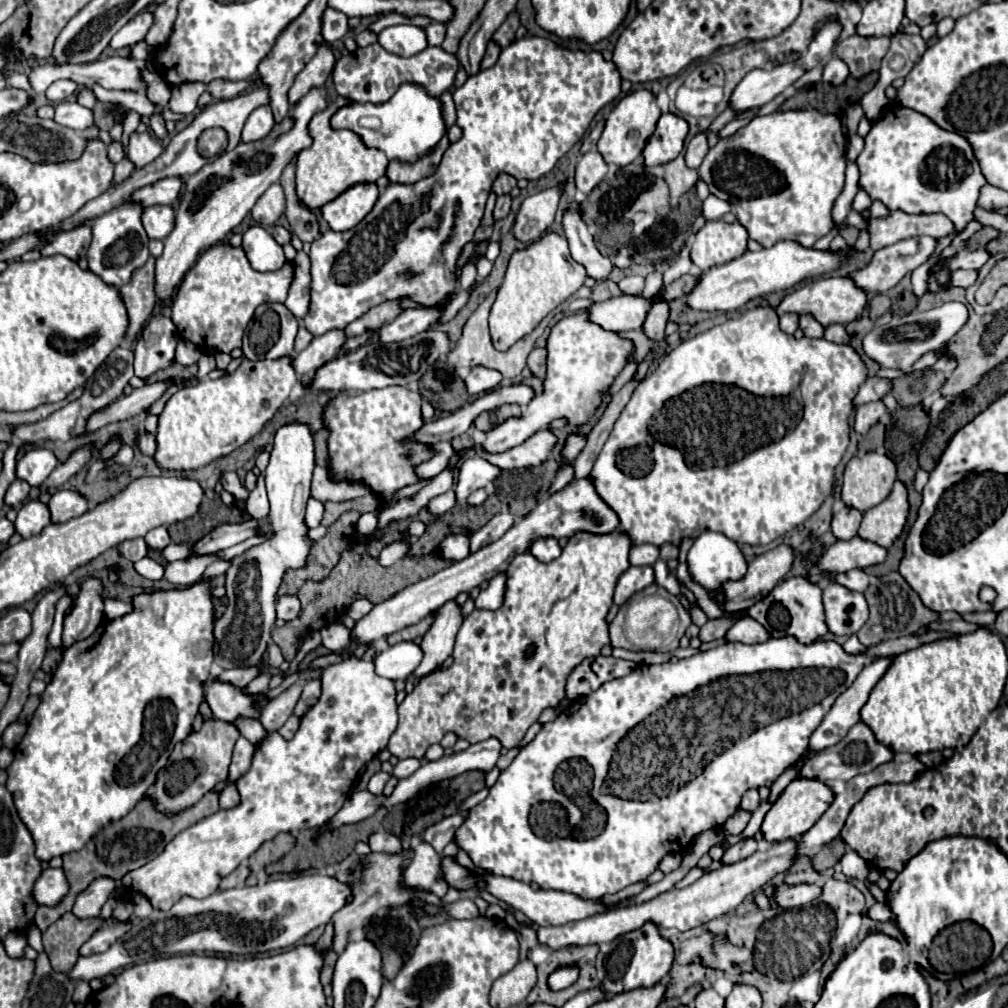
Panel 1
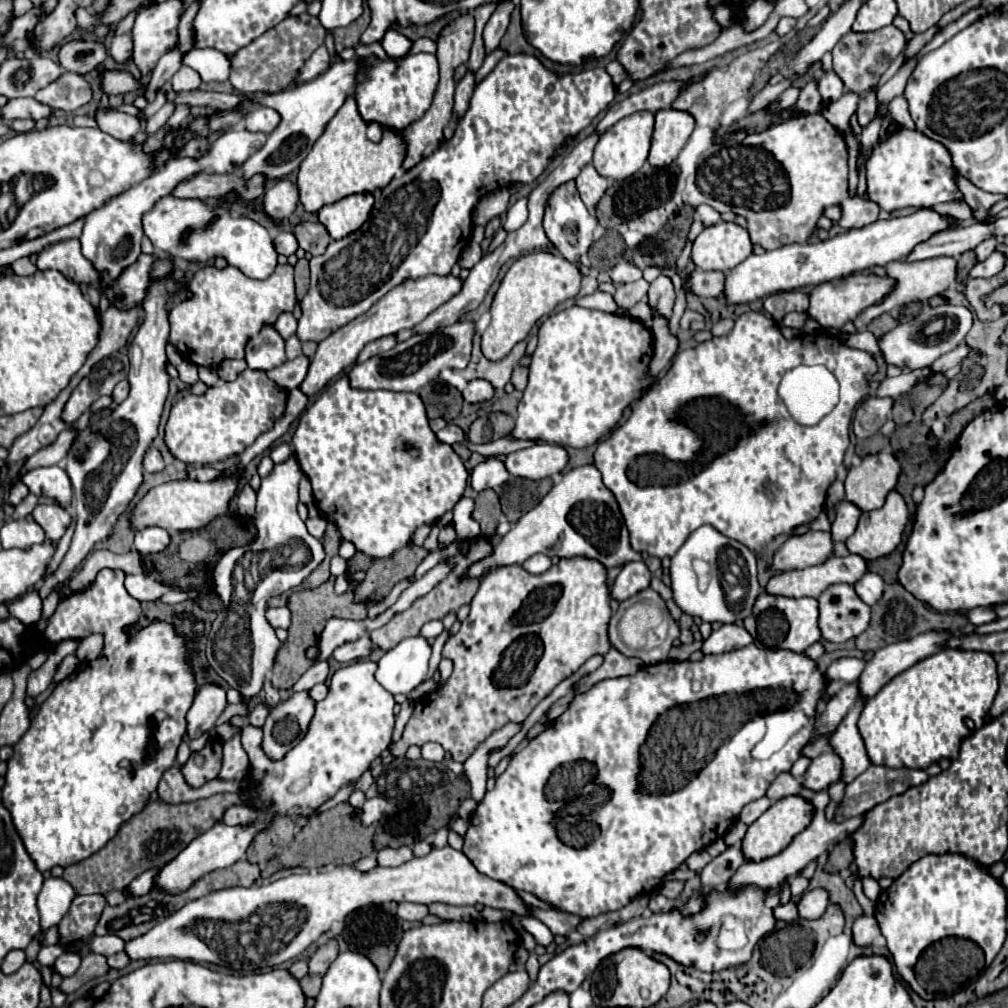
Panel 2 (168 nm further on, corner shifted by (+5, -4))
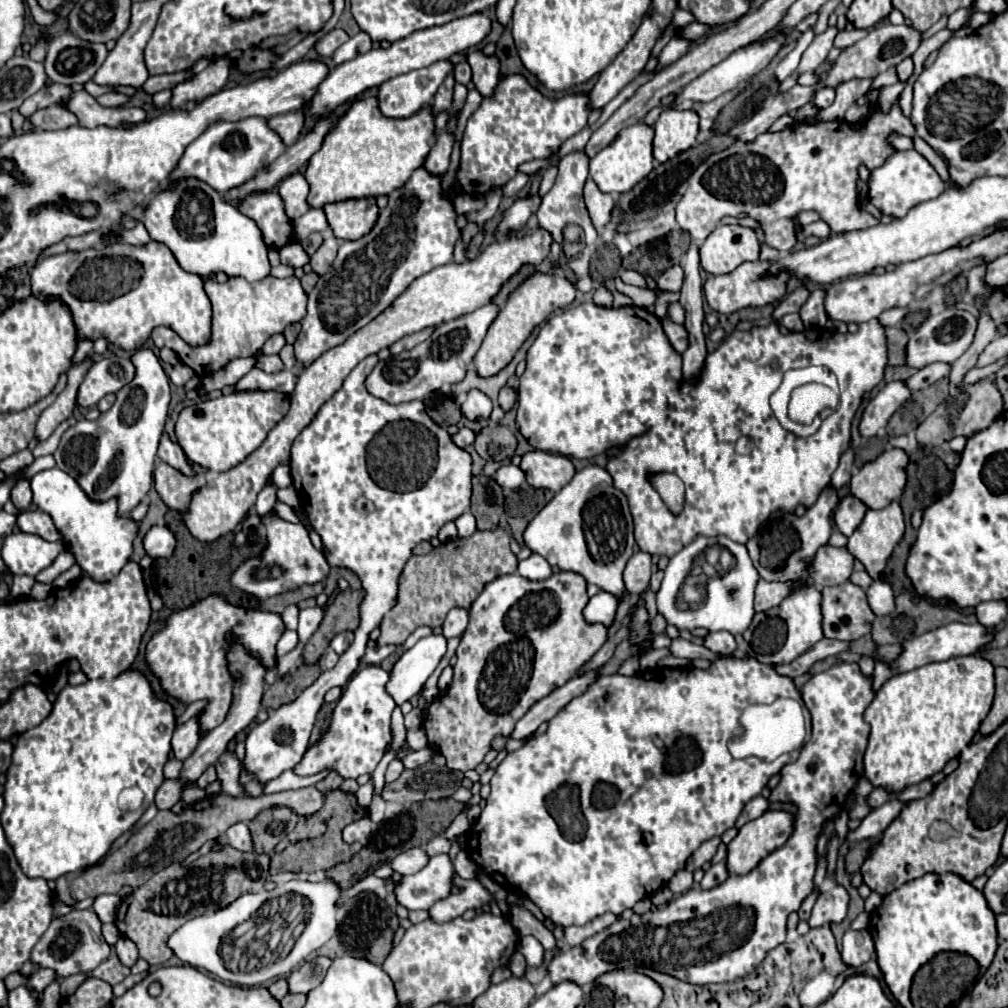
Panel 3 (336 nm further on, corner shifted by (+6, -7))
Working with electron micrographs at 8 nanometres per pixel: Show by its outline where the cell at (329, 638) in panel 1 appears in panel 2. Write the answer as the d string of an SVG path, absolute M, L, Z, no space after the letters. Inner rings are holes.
M361 637L357 641L345 643L341 647L337 647L333 651L333 659L341 661L341 663L349 663L349 661L357 661L357 659L367 659L373 651L373 643L369 637Z

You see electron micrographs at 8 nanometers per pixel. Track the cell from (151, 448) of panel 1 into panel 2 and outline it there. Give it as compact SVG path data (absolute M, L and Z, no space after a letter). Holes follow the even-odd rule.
M149 447L149 451L145 453L145 459L143 459L143 465L149 473L161 473L165 469L163 455L155 447Z

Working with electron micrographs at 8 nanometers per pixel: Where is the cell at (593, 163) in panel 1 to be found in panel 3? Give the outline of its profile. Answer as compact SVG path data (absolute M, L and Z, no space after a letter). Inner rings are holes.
M592 178L586 180L584 184L584 202L586 202L586 208L590 212L590 218L592 218L592 224L596 230L600 230L604 224L610 222L610 212L614 208L614 198L606 192L602 192Z

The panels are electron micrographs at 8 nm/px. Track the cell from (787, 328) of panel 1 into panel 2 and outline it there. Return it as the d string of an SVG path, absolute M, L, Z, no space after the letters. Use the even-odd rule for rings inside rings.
M793 311L793 313L785 315L785 319L781 321L781 325L785 325L785 327L793 327L793 329L801 329L801 327L805 325L807 317L809 317L809 315L807 315L807 311L803 311L803 313Z

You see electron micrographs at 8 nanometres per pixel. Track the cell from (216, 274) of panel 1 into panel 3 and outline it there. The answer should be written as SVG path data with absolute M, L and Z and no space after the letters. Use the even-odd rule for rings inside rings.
M266 276L260 282L246 282L244 278L228 278L228 282L218 284L212 278L204 280L204 292L212 302L212 332L210 340L202 346L186 344L172 328L156 326L152 330L152 340L158 348L170 348L178 358L190 366L198 376L208 376L222 370L230 360L254 356L264 342L292 322L300 322L306 316L306 292L296 276L274 278Z

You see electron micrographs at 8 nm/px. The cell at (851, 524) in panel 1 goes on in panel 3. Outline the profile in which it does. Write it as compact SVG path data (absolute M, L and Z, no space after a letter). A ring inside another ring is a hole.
M848 494L846 498L840 500L840 504L834 512L834 522L844 536L850 536L862 522L864 514L866 514L866 506L858 498Z

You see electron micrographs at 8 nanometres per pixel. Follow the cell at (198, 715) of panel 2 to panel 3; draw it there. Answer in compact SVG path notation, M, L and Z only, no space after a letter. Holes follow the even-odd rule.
M200 712L194 714L188 722L180 724L174 732L174 738L172 738L172 750L174 750L174 756L180 758L180 760L186 760L192 756L192 752L196 750L198 742L202 738L202 730L200 730Z

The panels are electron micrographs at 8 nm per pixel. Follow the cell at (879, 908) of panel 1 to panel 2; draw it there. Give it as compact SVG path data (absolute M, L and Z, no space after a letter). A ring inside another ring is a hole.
M865 915L855 919L851 931L853 931L853 943L859 947L869 947L875 941L875 937L881 935L875 917L865 917Z

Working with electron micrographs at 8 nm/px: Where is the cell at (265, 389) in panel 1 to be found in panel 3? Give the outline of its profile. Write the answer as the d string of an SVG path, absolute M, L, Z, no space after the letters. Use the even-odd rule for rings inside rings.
M246 390L224 394L214 400L200 400L194 406L186 406L174 426L180 448L186 458L212 472L224 472L240 464L250 452L254 452L268 436L268 432L286 416L290 400L282 392L274 390Z

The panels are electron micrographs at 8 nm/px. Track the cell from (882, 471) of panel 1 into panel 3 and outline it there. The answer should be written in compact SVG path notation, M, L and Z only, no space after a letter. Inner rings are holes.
M900 448L886 450L876 460L866 462L850 480L850 494L868 508L878 510L900 498L906 484L908 456Z

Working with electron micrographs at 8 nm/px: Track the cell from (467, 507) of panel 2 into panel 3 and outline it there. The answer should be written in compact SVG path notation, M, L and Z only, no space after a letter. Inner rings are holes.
M464 512L454 522L456 522L456 528L458 528L458 536L462 536L462 538L472 536L476 532L476 520L474 520L474 516L470 512Z

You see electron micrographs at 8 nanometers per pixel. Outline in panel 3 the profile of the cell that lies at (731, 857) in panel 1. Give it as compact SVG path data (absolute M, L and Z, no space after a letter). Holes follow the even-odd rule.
M726 862L712 864L712 866L704 872L704 878L702 878L700 886L702 886L704 890L714 888L714 886L720 886L728 876L730 876L730 872L728 872L728 868L726 868Z

